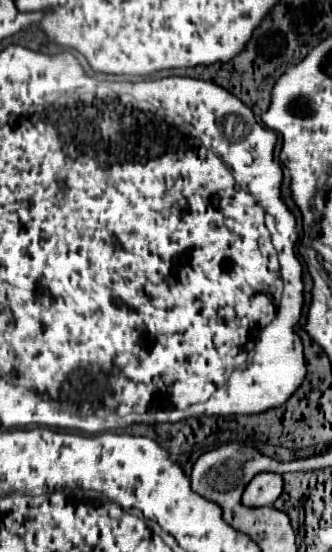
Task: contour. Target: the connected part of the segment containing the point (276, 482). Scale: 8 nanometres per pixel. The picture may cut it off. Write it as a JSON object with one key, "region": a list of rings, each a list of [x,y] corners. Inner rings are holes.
{"region":[[[260,472],[248,484],[242,502],[246,506],[272,506],[284,490],[284,478],[276,472]]]}

